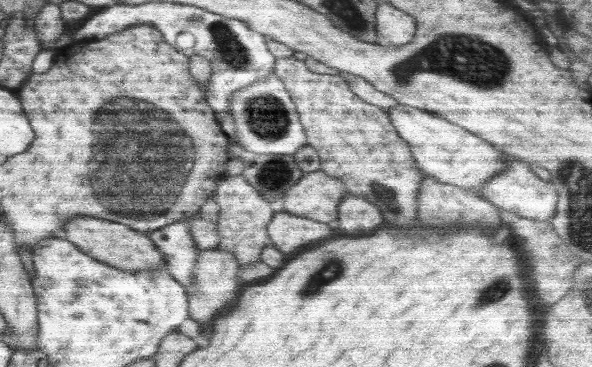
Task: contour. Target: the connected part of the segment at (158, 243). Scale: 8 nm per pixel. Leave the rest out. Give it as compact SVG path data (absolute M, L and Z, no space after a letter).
M177 221L148 233L155 247L165 255L166 271L184 290L193 287L193 267L201 252L189 233L190 221Z

